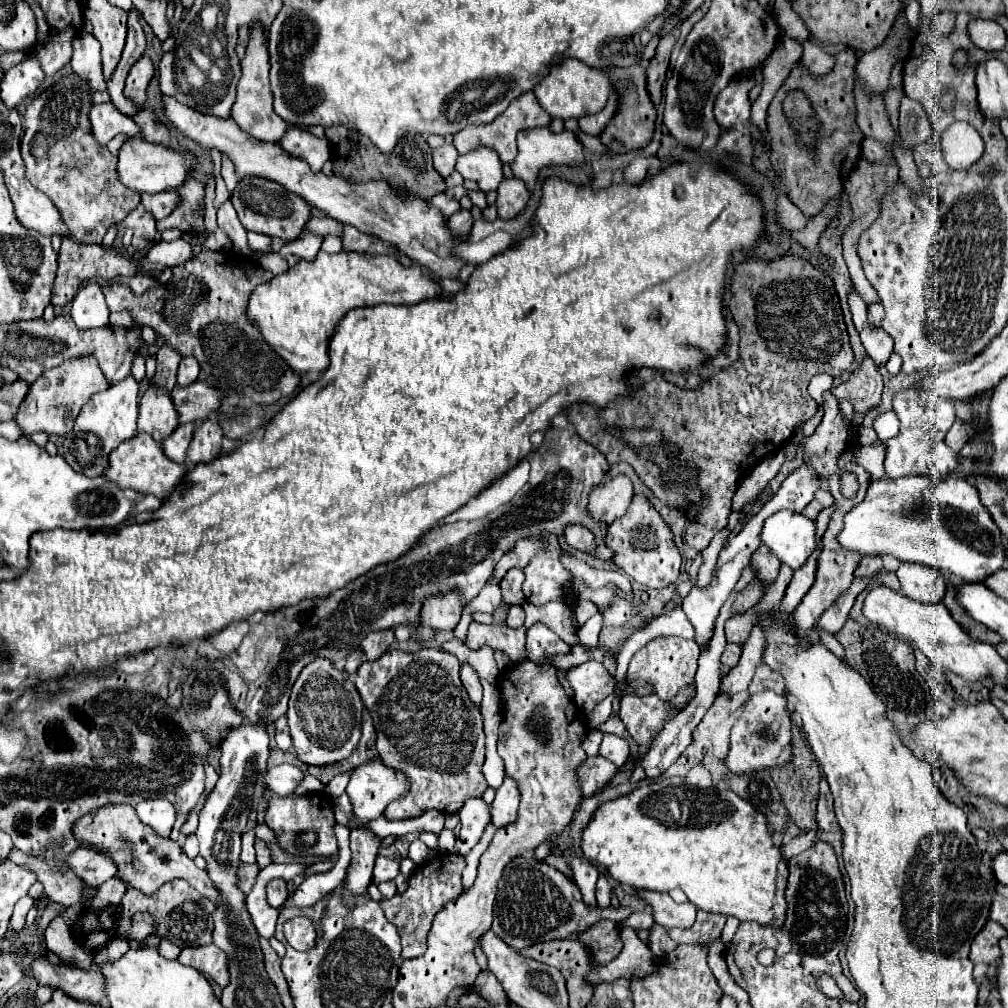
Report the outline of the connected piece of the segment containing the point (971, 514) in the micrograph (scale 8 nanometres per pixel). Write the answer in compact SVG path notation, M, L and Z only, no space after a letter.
M956 473L948 475L938 485L934 485L932 479L924 475L910 475L900 479L882 477L872 481L864 501L844 515L844 529L836 539L846 551L854 551L858 555L894 555L900 561L924 563L940 571L950 569L954 575L968 583L980 583L1004 565L1004 543L1000 529L980 503L978 489Z

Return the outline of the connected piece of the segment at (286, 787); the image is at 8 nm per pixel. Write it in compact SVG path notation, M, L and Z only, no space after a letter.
M282 763L282 765L268 769L266 775L262 777L262 783L266 789L276 791L278 795L294 795L296 787L304 781L304 777L306 777L306 773L300 767Z

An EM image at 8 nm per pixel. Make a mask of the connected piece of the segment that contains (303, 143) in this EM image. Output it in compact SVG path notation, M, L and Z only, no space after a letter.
M288 127L286 135L280 141L280 147L292 157L304 159L314 173L320 173L324 163L330 159L330 143L298 127Z

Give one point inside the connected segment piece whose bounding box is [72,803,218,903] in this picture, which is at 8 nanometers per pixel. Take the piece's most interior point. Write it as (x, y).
(145, 860)

